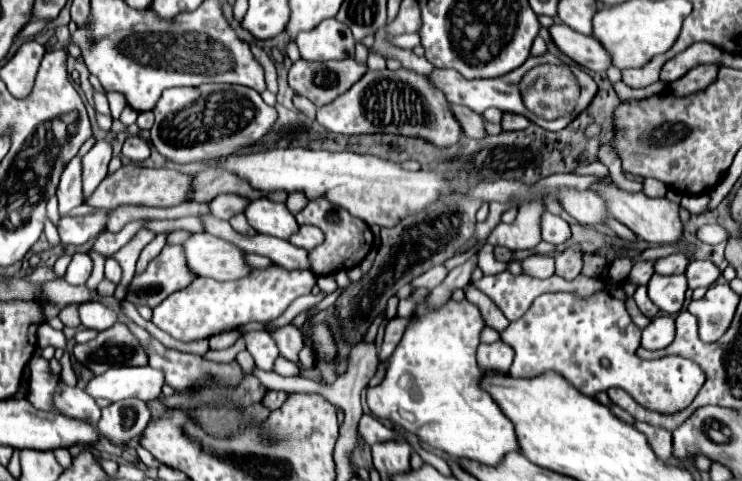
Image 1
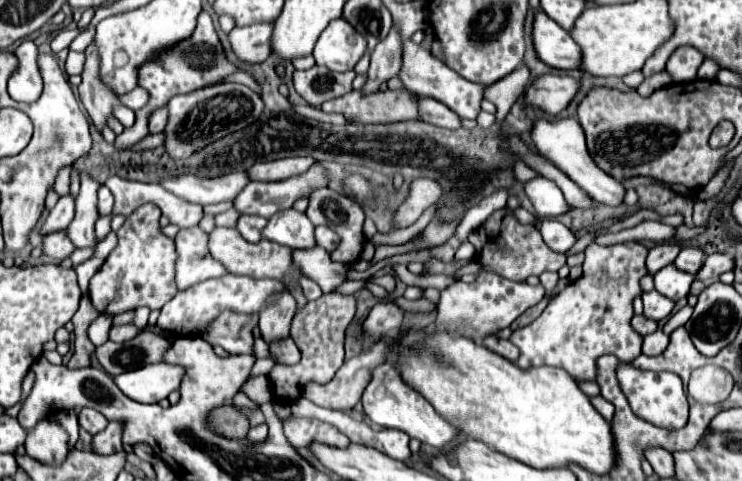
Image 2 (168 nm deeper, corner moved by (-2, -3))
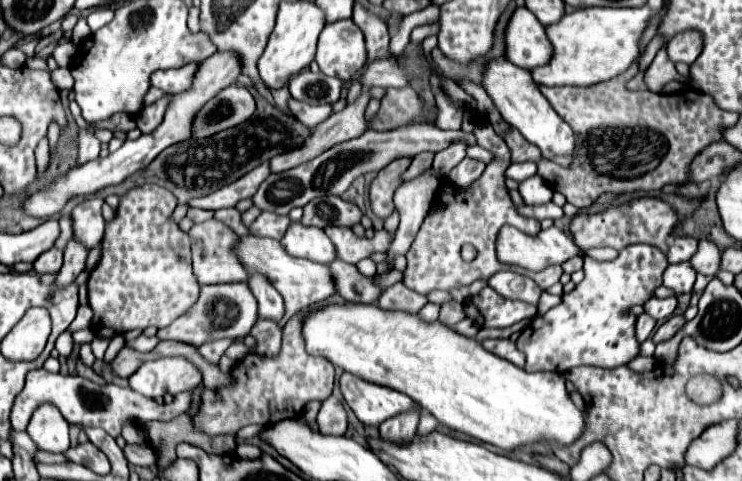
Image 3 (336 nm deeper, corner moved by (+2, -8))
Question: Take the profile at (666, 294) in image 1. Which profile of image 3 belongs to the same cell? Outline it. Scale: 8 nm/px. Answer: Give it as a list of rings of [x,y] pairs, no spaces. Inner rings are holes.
[[[686,262],[670,264],[662,274],[662,286],[670,288],[676,296],[688,294],[694,286],[694,280],[696,280],[696,272]]]

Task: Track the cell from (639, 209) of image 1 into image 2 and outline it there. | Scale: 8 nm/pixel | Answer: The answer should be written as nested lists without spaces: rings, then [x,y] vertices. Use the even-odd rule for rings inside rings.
[[[574,117],[566,119],[536,119],[534,127],[530,131],[532,143],[540,155],[544,155],[548,161],[552,161],[556,167],[560,167],[582,191],[586,191],[594,201],[604,203],[604,205],[620,205],[624,199],[624,187],[620,181],[610,179],[588,155],[586,149],[586,139],[580,123]]]

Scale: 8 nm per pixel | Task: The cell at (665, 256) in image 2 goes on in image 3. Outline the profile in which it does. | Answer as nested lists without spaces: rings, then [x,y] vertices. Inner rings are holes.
[[[688,236],[674,238],[672,244],[668,246],[668,252],[666,252],[668,264],[690,260],[690,256],[696,252],[696,246],[698,246],[698,240],[694,240],[694,238],[688,238]]]

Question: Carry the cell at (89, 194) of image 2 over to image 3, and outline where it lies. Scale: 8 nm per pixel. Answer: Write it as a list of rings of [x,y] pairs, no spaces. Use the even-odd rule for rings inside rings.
[[[72,236],[64,248],[64,266],[60,268],[56,282],[62,286],[74,282],[76,276],[84,270],[86,258],[88,258],[88,248]]]

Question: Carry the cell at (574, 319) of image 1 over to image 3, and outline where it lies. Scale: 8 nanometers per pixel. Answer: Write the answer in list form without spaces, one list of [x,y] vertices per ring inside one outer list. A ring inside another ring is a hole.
[[[632,244],[620,250],[620,254],[610,262],[598,262],[590,256],[584,256],[584,280],[576,284],[570,294],[562,296],[562,302],[550,308],[544,316],[534,318],[530,324],[528,338],[518,338],[516,348],[526,354],[526,372],[558,372],[566,374],[576,366],[602,366],[616,368],[628,364],[632,358],[640,354],[640,344],[634,336],[636,318],[626,318],[628,310],[636,304],[644,304],[656,286],[662,284],[662,270],[666,268],[666,260],[660,258],[660,250],[648,244]]]

